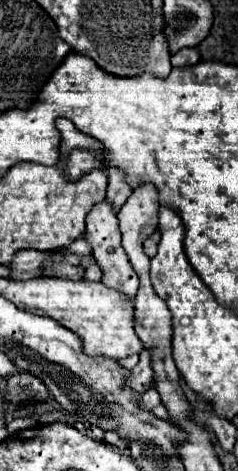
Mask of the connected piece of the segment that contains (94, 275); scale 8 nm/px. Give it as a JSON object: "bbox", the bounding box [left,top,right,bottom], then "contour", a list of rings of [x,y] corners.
{"bbox":[81,257,103,281],"contour":[[[83,257],[83,259],[81,259],[81,265],[85,267],[85,279],[89,279],[89,281],[101,281],[103,271],[99,269],[99,265],[97,265],[95,259]]]}

